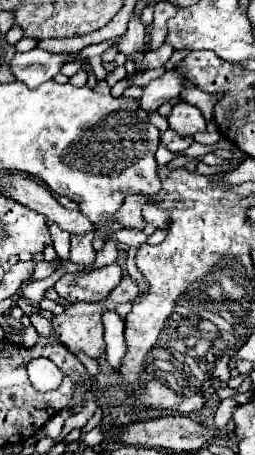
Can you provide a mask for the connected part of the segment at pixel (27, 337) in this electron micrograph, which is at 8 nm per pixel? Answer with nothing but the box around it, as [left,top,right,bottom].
[17,325,39,349]

